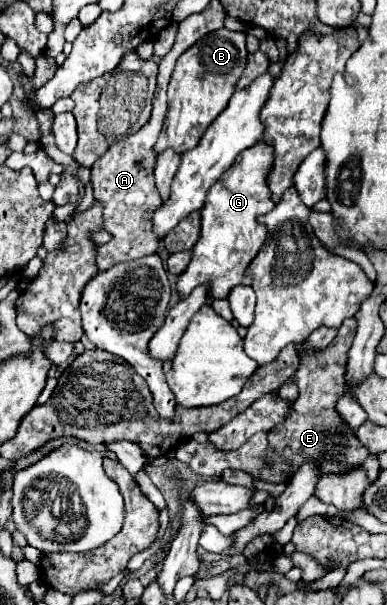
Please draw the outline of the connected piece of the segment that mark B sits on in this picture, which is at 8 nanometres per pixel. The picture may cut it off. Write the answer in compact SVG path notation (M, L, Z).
M218 29L208 33L196 45L192 45L176 63L168 85L168 113L162 133L156 141L156 151L172 147L178 153L196 147L206 127L226 109L238 79L246 65L246 35L240 31Z

